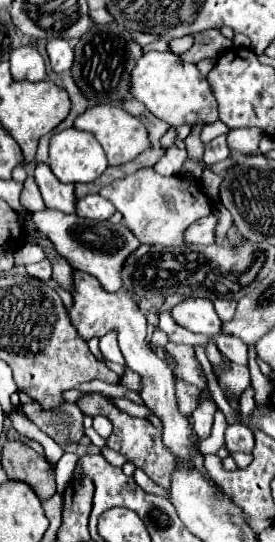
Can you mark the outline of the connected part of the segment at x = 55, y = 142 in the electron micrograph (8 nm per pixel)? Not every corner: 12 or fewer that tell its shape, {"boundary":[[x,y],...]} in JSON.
{"boundary":[[66,128],[50,140],[62,182],[92,182],[108,168],[90,132]]}

